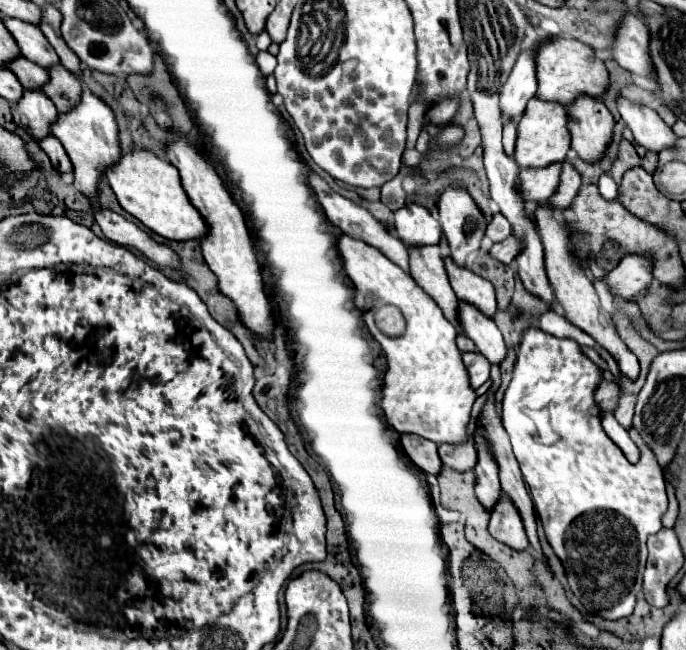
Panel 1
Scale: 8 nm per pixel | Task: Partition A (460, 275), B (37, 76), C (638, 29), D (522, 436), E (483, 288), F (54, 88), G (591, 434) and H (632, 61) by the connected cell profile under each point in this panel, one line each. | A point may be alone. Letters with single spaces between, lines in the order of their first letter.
A E
B
C H
D G
F

